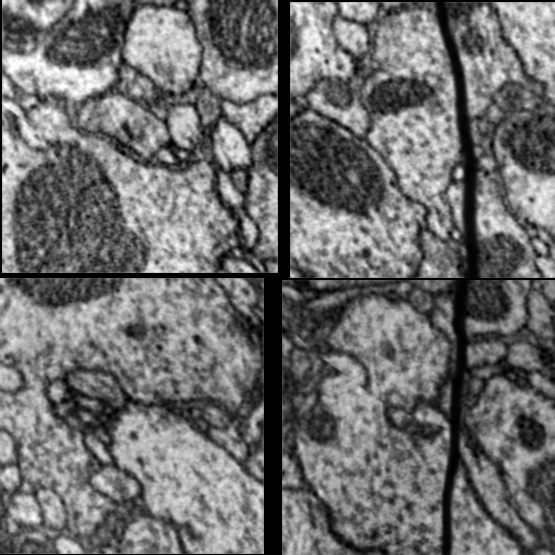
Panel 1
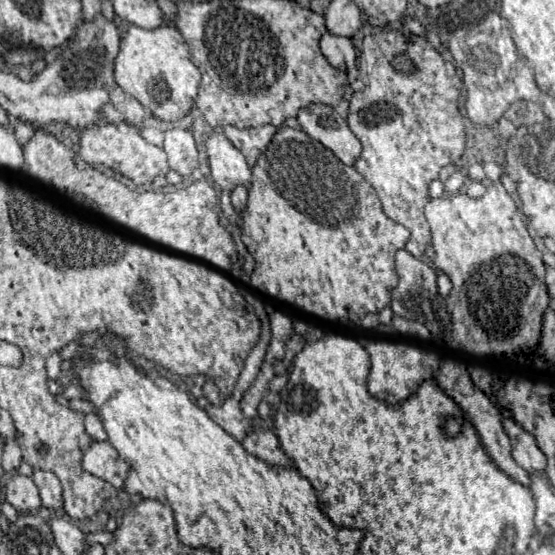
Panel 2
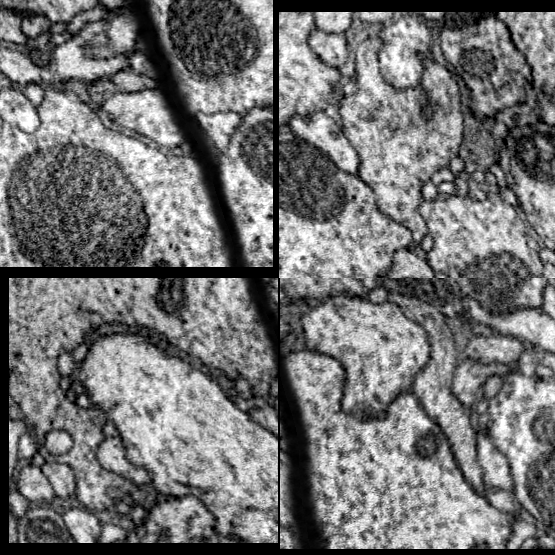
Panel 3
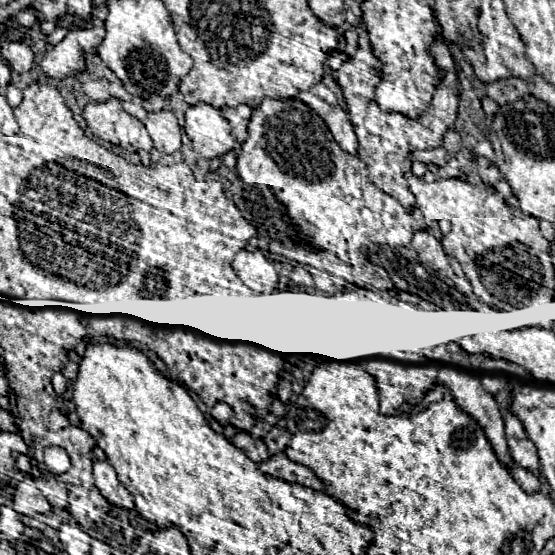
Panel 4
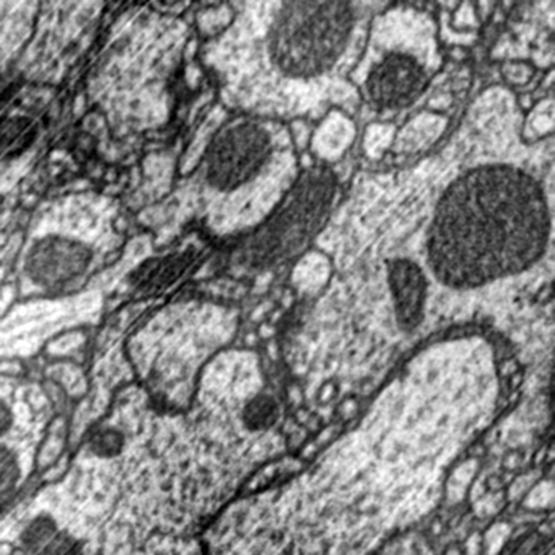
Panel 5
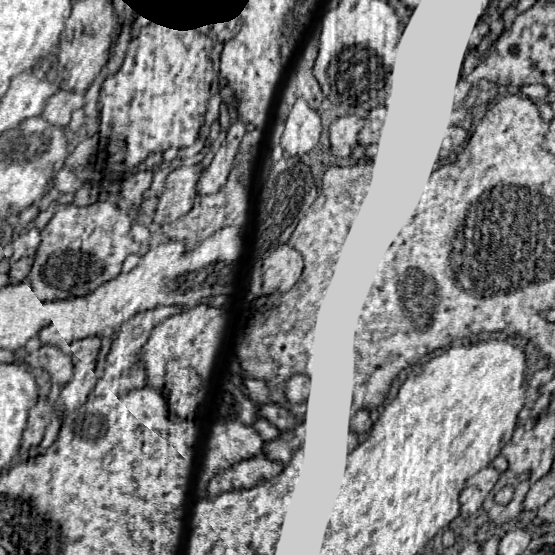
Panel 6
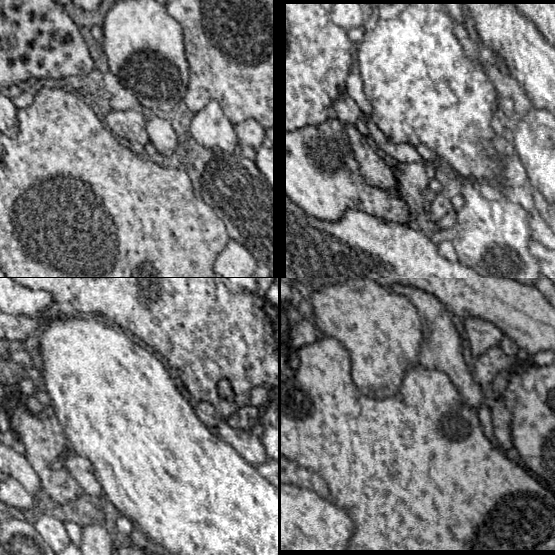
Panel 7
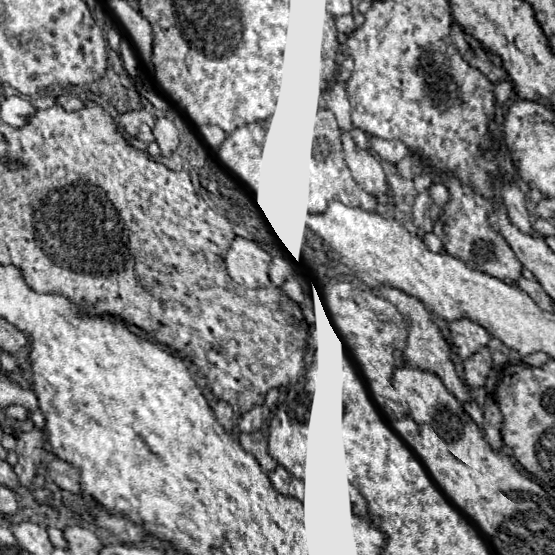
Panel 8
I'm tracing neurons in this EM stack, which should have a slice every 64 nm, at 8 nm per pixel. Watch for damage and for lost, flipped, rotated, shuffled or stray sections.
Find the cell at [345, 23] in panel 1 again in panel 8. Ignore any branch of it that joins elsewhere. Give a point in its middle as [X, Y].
[338, 2]

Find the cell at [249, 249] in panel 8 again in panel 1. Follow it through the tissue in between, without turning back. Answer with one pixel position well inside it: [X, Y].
[244, 293]

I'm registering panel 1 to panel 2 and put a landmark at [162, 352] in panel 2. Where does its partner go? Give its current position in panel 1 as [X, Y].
[164, 377]

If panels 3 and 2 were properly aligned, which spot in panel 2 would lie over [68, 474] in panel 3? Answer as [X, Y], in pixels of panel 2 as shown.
[53, 481]

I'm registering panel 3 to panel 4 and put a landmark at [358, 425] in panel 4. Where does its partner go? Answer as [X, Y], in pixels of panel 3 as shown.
[315, 422]

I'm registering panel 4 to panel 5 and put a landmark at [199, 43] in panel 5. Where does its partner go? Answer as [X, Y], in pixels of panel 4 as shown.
[340, 24]

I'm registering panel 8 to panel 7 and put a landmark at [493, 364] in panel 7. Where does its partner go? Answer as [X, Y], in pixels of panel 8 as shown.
[484, 370]

